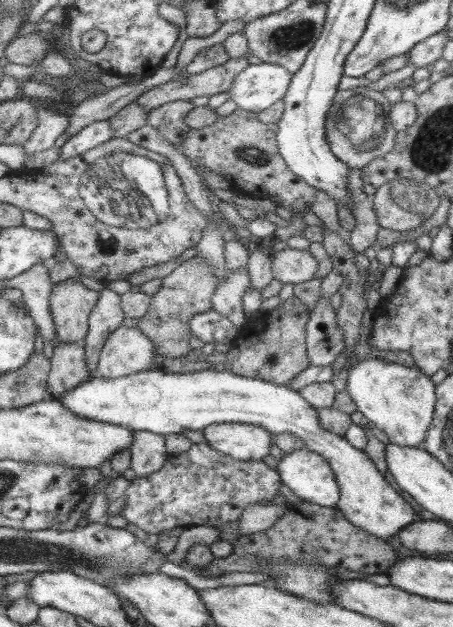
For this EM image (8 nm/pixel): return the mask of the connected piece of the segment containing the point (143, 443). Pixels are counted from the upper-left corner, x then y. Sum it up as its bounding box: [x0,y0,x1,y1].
[130,430,170,477]

